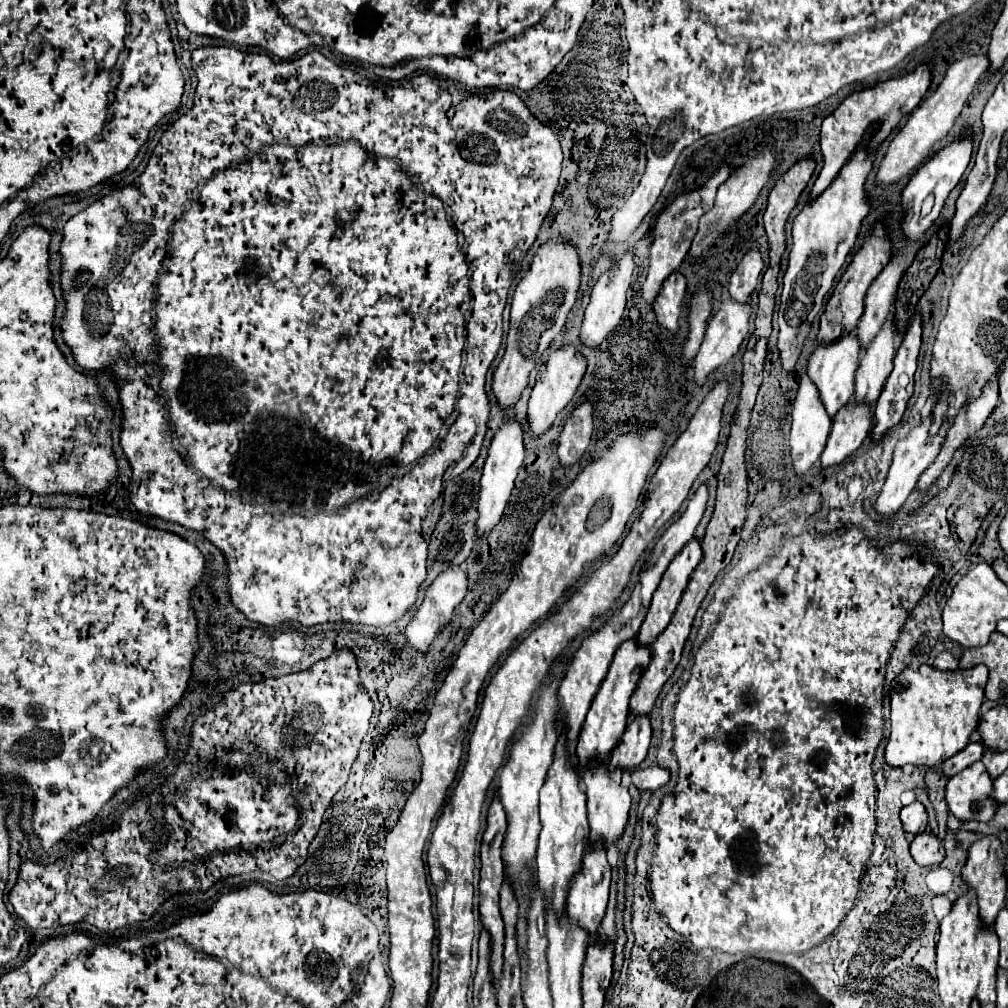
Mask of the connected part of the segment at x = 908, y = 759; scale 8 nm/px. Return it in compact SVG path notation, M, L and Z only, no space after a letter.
M928 664L918 666L918 670L904 668L890 684L890 736L884 752L884 760L888 766L918 766L918 768L934 768L944 760L952 758L960 752L968 742L970 734L978 726L978 712L984 700L984 686L988 682L988 668L978 664L968 670L952 670L942 672Z

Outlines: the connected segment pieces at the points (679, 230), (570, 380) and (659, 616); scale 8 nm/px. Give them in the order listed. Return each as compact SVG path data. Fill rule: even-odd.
M720 166L704 186L688 192L688 194L680 194L672 204L668 204L656 218L656 224L654 224L654 242L650 246L650 270L648 270L648 276L644 280L644 286L642 286L642 296L648 304L654 302L656 294L660 292L660 286L662 282L666 280L666 276L674 270L678 270L678 266L682 264L684 256L688 254L690 250L690 244L692 244L692 238L696 234L696 228L698 228L698 218L708 212L708 208L712 208L714 204L714 196L716 196L716 190L722 182L726 182L726 178L730 176L730 166Z
M560 346L558 350L550 352L548 360L540 366L538 374L536 374L536 386L532 390L532 396L530 396L530 402L528 402L528 422L530 422L530 428L536 432L536 434L542 434L546 432L556 414L572 400L584 372L586 372L586 358L582 356L582 352L578 352L574 346Z
M692 538L680 550L680 554L676 554L672 564L664 572L658 590L654 592L652 606L650 606L646 620L636 636L640 640L640 644L650 644L668 626L668 622L680 602L680 596L684 594L684 590L688 586L690 574L700 564L700 560L702 560L700 542L696 538Z

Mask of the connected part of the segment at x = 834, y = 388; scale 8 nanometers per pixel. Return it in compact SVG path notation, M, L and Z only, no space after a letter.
M850 332L842 340L830 344L818 344L814 354L810 356L808 376L818 386L822 404L830 416L834 416L834 412L838 412L838 408L842 408L854 396L854 372L858 368L858 362L860 362L860 340L856 332Z

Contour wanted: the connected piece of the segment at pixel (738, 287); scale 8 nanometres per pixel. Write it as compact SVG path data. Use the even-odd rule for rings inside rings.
M748 250L730 278L730 296L736 302L746 302L750 298L750 294L758 286L762 268L764 268L762 254L758 250Z

